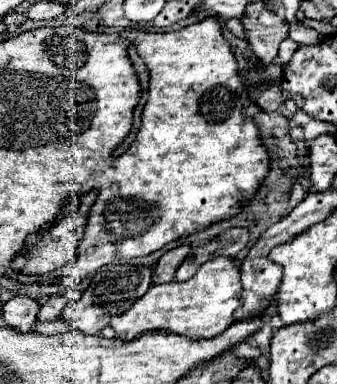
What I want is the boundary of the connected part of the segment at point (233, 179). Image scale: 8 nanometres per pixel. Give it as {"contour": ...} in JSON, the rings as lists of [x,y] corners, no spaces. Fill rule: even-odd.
{"contour":[[[208,17],[174,33],[132,33],[130,43],[150,73],[142,125],[128,151],[114,159],[112,201],[106,211],[90,211],[76,259],[60,267],[56,275],[86,277],[108,263],[150,255],[180,237],[202,231],[216,221],[230,219],[240,211],[240,203],[256,193],[270,169],[270,157],[260,143],[260,133],[244,115],[250,99],[246,89],[242,89],[236,59],[230,43],[222,37],[218,19]]]}

